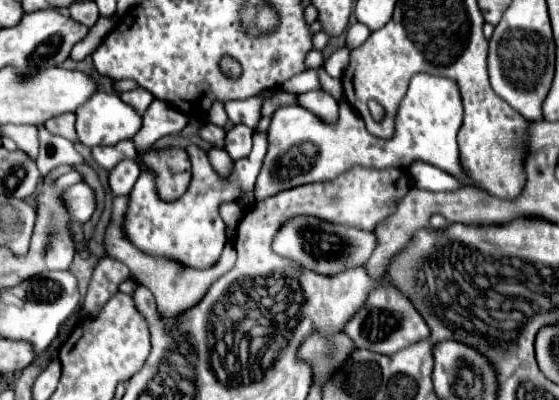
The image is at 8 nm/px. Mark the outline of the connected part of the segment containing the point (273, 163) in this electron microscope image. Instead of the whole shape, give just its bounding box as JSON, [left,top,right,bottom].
[254,74,480,200]

